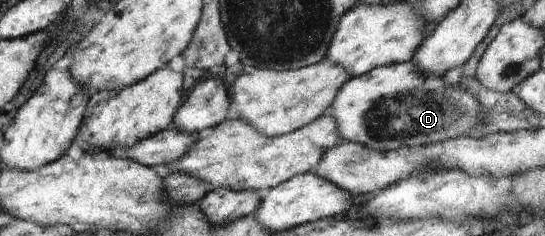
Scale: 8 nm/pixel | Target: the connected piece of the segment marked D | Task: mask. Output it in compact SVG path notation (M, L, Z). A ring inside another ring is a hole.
M412 63L381 66L365 75L350 77L336 93L328 115L331 115L337 133L342 141L356 143L363 147L382 152L398 150L400 147L422 146L433 142L442 142L461 136L482 137L479 126L485 123L485 108L466 92L460 85L445 85L443 77L429 77L420 72Z

